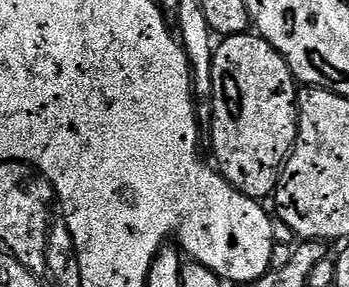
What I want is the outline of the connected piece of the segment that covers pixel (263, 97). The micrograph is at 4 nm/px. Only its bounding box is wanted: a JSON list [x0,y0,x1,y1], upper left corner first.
[208,33,299,201]

